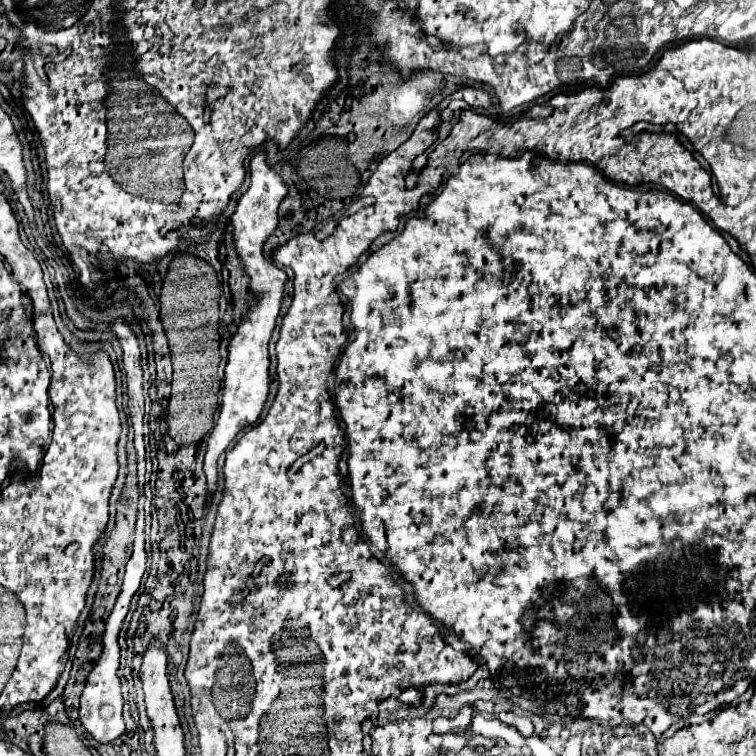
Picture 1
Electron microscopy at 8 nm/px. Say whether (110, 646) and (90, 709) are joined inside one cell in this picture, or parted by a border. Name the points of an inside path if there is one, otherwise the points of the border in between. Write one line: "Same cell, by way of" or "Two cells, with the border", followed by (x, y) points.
Same cell, by way of (106, 687), (97, 693)

